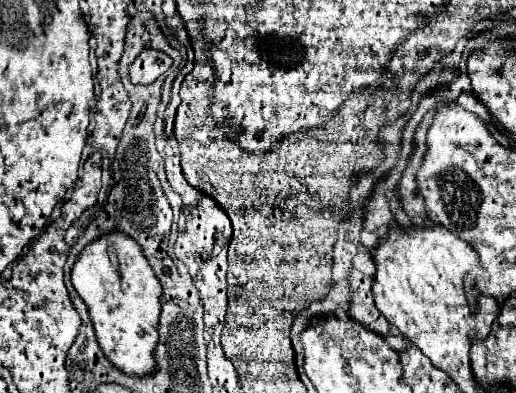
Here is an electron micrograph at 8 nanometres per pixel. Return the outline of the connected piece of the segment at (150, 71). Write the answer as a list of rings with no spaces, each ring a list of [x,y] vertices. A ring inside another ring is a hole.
[[[143,50],[133,64],[129,64],[129,80],[133,84],[151,84],[171,66],[171,62],[173,60],[165,52]]]

